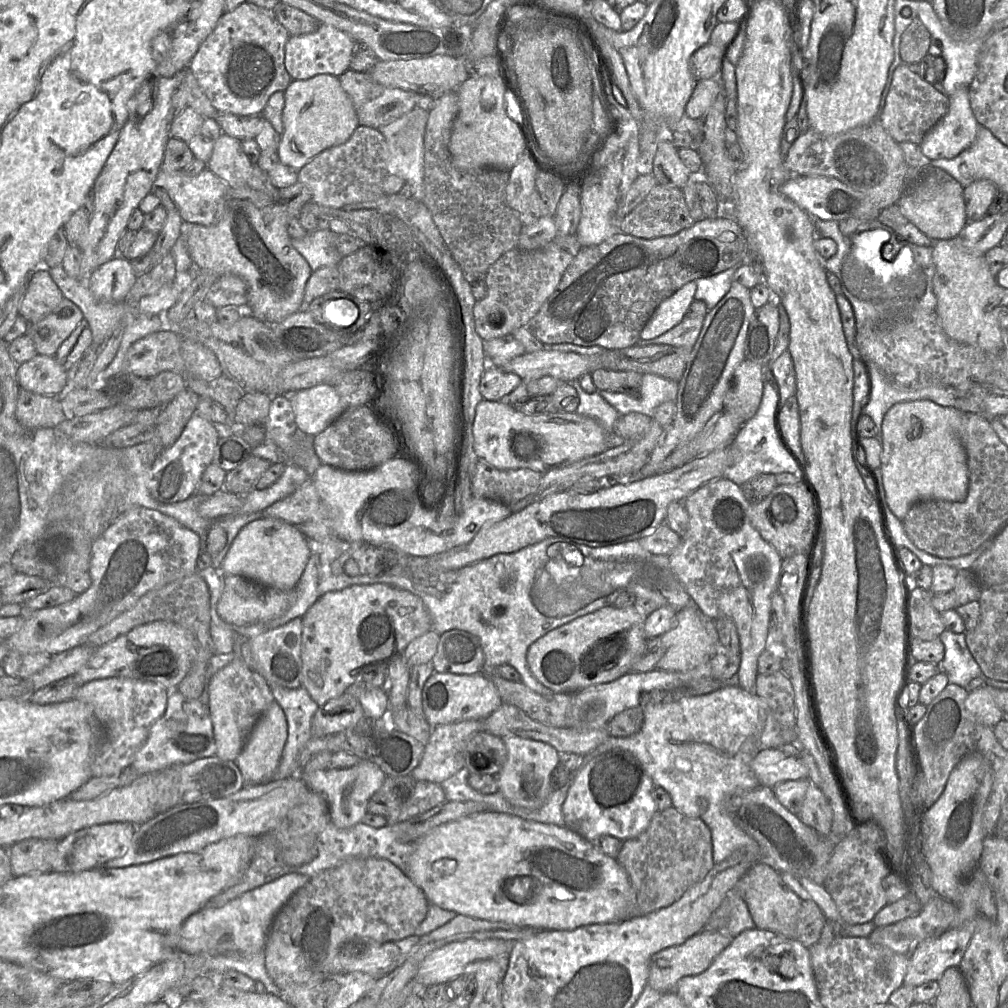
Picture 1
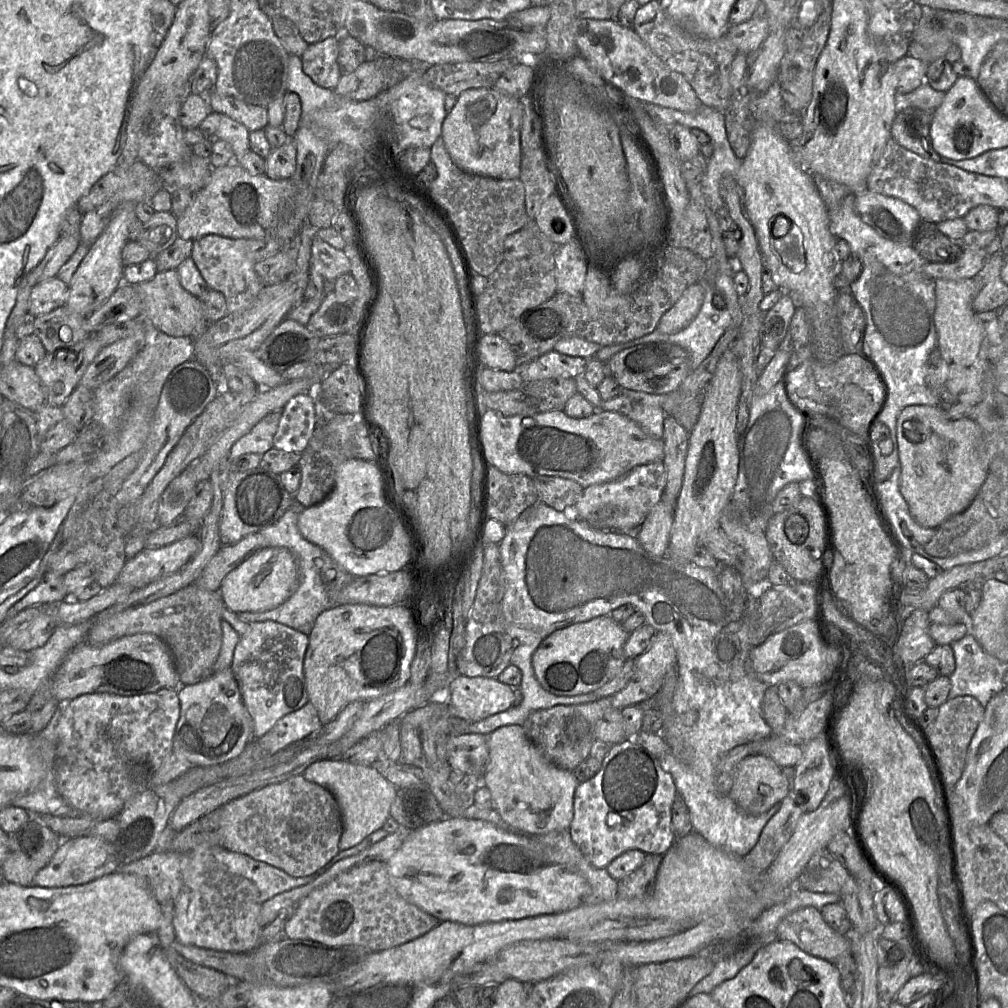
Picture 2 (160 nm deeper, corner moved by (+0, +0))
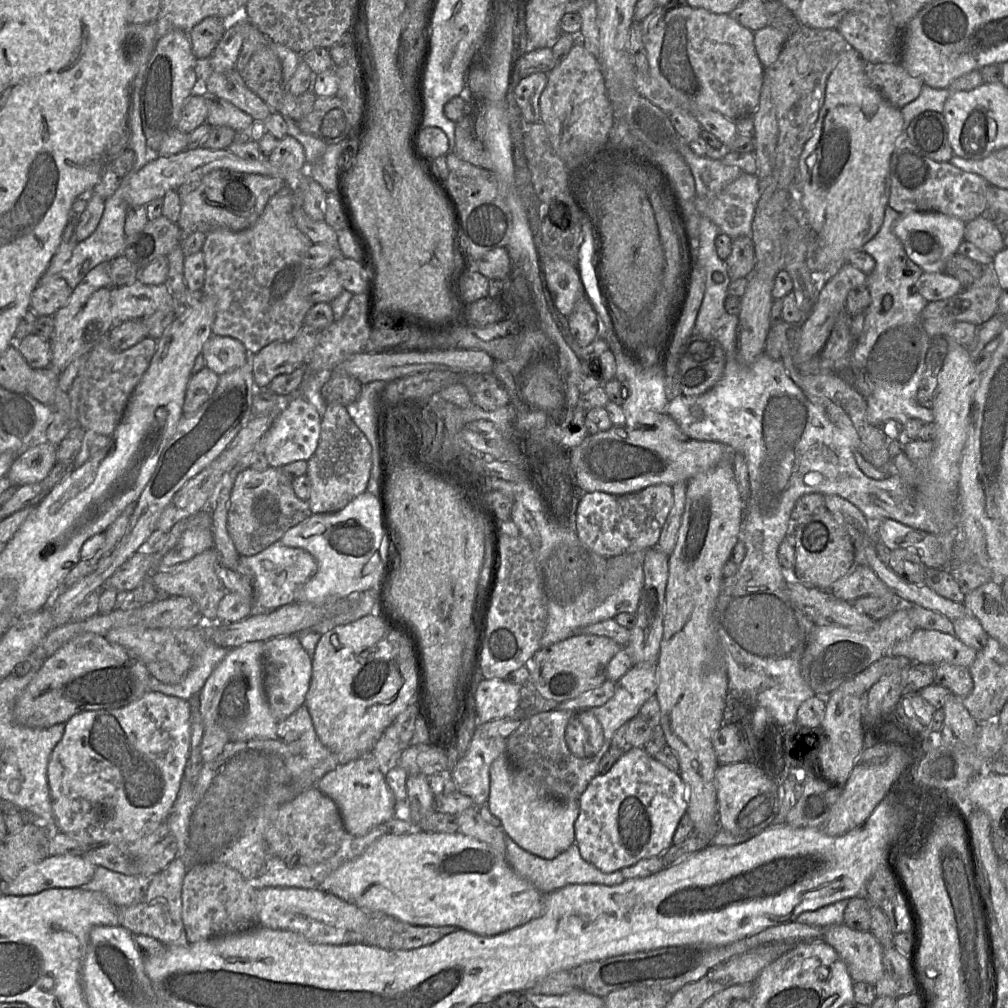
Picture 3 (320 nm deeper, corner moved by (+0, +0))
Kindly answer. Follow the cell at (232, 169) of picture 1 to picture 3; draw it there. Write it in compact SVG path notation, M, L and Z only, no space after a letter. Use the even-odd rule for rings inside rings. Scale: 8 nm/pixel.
M207 93L205 99L208 108L207 122L211 127L228 126L235 131L244 131L253 126L254 119L232 103Z

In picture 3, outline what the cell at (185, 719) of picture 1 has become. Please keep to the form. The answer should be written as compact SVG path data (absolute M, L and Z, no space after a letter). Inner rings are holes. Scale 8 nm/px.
M254 641L228 650L225 658L213 670L210 677L197 695L199 711L205 731L211 727L224 730L229 742L248 741L251 739L275 739L277 722L272 716L264 690L264 642Z

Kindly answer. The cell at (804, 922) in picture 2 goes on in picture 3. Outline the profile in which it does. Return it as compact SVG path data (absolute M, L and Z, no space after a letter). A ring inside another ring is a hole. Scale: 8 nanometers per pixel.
M845 924L823 927L821 940L835 949L854 982L874 985L883 977L884 948L870 931L858 931Z

